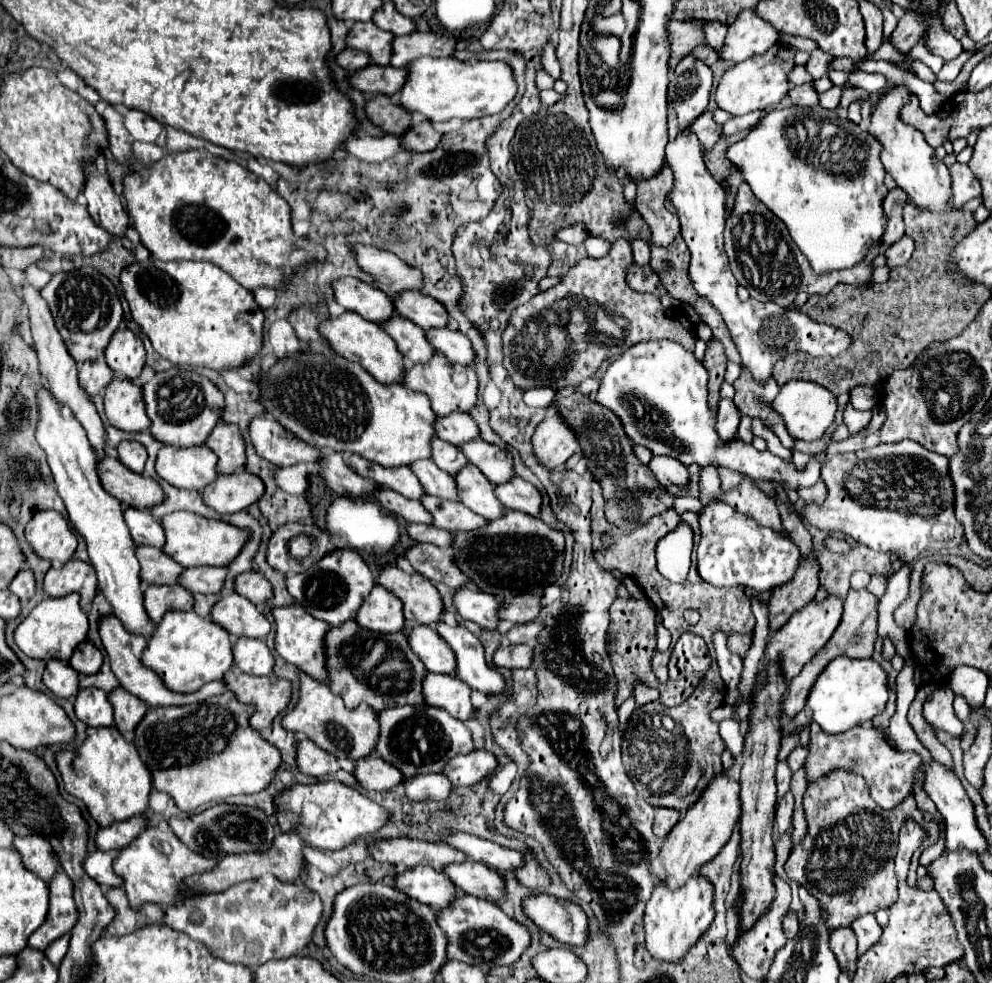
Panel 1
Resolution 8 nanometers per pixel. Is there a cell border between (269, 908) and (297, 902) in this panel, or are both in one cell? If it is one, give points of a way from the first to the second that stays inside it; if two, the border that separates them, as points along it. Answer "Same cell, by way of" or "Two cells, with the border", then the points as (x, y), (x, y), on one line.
Same cell, by way of (278, 915)

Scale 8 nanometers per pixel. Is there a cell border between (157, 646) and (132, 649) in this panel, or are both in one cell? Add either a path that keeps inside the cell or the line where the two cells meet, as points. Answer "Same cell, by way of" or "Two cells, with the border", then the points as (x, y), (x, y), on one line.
Two cells, with the border (147, 639), (147, 646), (142, 652), (141, 661), (162, 679), (166, 688), (178, 694), (185, 694)

